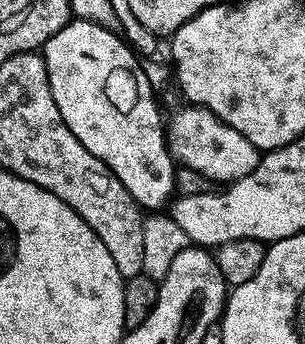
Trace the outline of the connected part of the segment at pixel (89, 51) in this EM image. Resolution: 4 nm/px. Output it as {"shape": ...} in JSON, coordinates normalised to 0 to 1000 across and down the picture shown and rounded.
{"shape":[[[239,55],[190,96],[167,102],[167,113],[141,137],[141,163],[180,311],[193,311],[207,358],[233,369],[233,392],[246,392],[246,404],[259,404],[259,416],[272,416],[272,427],[285,427],[285,439],[311,451],[311,462],[325,462],[370,500],[377,520],[403,532],[410,552],[466,610],[538,610],[570,570],[567,535],[580,526],[584,494],[554,445],[528,317],[502,285],[508,253],[482,230],[472,198],[456,195],[449,157],[374,87],[341,84],[334,73],[295,61]]]}

